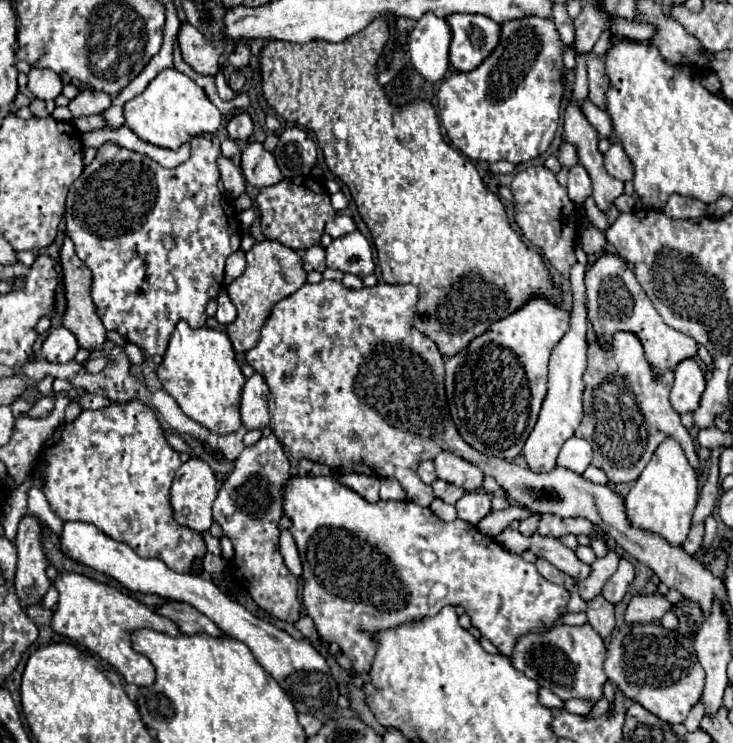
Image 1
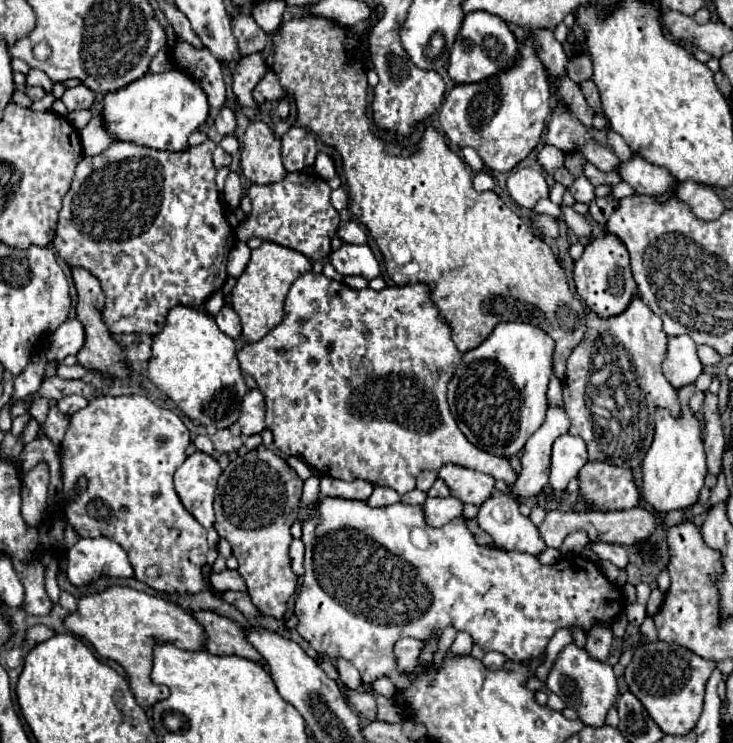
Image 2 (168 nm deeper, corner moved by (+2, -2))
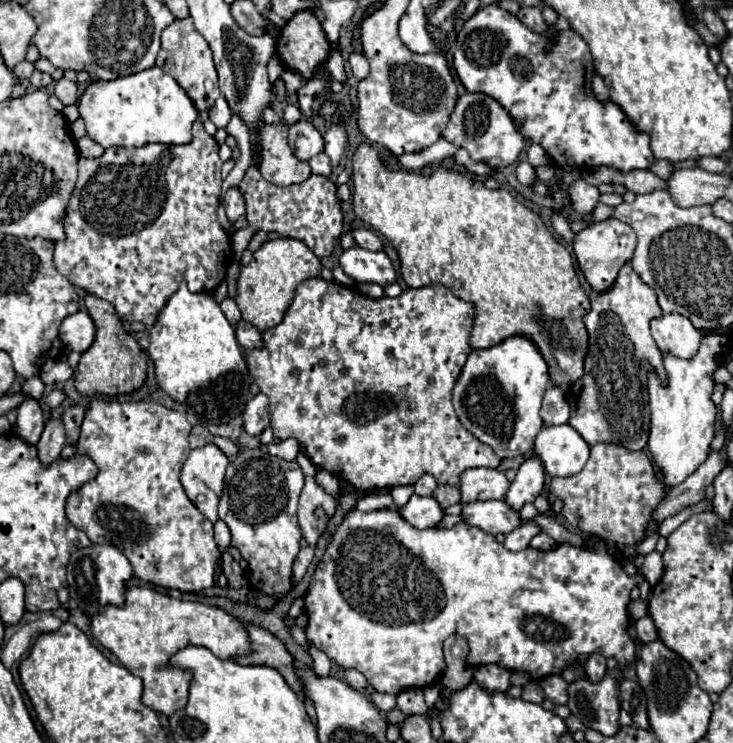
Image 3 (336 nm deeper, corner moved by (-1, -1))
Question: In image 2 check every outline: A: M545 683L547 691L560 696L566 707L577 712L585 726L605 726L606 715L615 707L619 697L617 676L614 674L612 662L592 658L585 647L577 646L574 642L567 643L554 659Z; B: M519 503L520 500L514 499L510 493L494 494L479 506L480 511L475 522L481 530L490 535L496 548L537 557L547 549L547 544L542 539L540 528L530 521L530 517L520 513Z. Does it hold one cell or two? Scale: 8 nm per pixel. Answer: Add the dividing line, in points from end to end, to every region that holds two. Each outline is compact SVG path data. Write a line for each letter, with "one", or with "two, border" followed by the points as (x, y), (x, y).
A: one
B: one

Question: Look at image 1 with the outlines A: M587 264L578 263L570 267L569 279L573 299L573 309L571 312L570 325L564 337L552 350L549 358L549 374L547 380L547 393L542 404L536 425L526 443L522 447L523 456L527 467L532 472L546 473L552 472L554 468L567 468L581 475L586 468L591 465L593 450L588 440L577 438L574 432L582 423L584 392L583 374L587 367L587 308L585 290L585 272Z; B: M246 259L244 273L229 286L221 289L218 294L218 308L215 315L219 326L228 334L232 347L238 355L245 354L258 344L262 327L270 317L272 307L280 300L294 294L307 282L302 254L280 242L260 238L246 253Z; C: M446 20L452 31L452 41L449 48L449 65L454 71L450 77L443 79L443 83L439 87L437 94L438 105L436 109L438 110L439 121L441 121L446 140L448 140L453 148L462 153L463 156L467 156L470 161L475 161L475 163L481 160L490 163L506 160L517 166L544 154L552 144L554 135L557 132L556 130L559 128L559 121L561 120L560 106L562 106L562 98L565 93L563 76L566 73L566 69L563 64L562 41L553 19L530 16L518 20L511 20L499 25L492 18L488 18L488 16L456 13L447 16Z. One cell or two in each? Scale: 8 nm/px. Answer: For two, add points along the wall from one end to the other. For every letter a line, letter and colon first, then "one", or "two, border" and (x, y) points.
A: two, border (572, 436), (559, 448), (556, 456), (557, 466)
B: two, border (224, 288), (233, 303), (236, 315), (233, 320), (222, 327)
C: two, border (501, 25), (496, 47), (475, 68), (466, 72), (454, 70)

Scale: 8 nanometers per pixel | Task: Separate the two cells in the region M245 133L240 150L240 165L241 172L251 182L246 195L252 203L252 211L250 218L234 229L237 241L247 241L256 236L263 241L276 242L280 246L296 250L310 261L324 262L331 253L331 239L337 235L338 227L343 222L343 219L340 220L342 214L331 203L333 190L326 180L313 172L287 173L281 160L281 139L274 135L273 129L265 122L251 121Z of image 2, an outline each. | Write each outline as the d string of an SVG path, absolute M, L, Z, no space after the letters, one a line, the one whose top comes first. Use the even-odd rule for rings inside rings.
M251 121L245 133L240 150L241 172L254 184L281 182L287 175L281 160L281 139L261 121Z
M307 171L304 173L287 173L281 182L275 184L260 185L251 183L246 195L252 203L252 211L250 218L234 229L237 241L247 241L256 236L263 241L276 242L280 246L296 250L304 254L310 261L324 262L331 253L331 239L337 235L338 227L343 222L343 219L340 220L342 214L332 206L332 192L333 190L331 190L326 180L313 172L307 173Z

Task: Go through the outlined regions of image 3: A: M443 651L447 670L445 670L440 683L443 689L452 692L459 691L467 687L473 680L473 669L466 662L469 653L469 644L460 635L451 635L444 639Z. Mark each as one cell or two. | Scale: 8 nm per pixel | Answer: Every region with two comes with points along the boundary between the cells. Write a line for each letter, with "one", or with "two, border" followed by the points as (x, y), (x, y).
A: one

